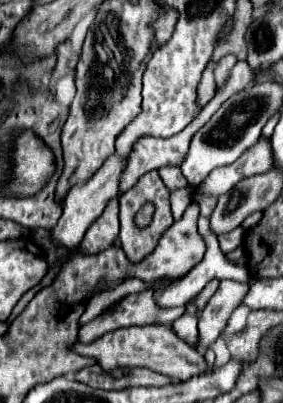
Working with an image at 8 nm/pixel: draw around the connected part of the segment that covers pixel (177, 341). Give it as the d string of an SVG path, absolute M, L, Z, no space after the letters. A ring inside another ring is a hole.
M153 323L116 329L116 331L102 335L100 339L96 339L90 345L76 343L76 345L72 345L72 349L78 355L94 357L104 371L114 371L118 367L148 367L156 373L162 373L162 375L168 375L168 377L174 377L180 381L186 381L186 377L190 377L192 373L208 371L202 353L196 349L192 351L192 347L174 333L172 325Z

